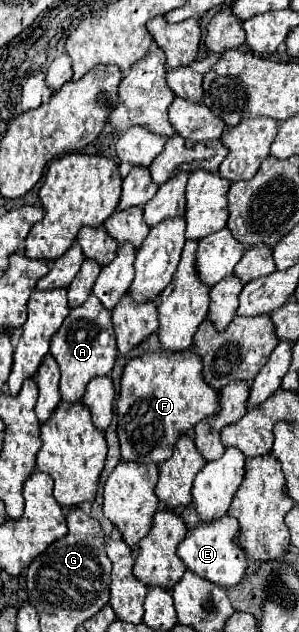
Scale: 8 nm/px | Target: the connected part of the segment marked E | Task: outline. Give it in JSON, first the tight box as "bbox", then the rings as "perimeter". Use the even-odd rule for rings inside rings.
{"bbox":[177,518,247,586],"perimeter":[[[221,518],[221,522],[199,522],[199,526],[195,530],[191,530],[187,534],[187,538],[181,542],[181,546],[177,548],[177,556],[181,558],[181,562],[185,564],[185,568],[217,586],[235,586],[241,582],[245,570],[247,570],[247,562],[245,558],[241,558],[241,550],[237,550],[237,546],[233,546],[233,538],[237,536],[237,520],[235,518]]]}

